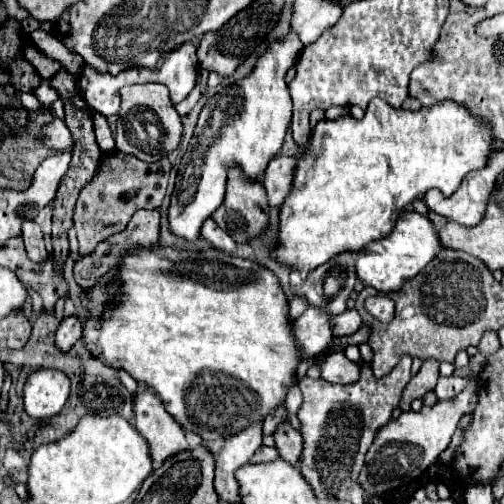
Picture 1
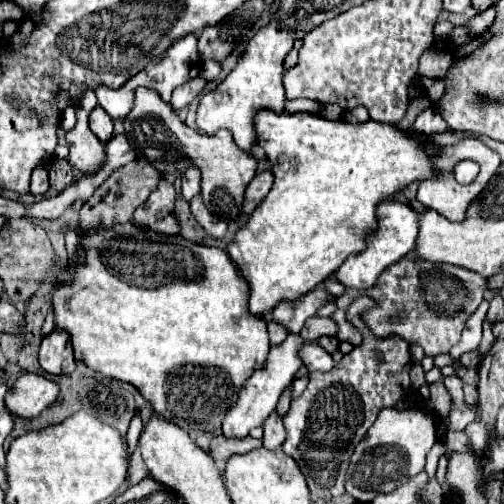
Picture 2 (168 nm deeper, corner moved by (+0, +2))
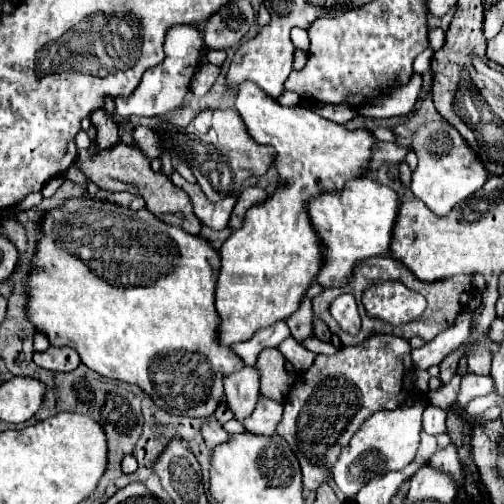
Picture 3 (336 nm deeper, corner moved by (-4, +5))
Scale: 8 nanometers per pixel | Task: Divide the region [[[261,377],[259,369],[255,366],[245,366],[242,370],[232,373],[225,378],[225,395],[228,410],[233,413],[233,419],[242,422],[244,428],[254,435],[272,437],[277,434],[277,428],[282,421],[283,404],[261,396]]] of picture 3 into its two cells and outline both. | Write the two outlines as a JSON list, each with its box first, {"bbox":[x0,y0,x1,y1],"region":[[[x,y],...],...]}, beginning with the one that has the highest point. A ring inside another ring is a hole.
[{"bbox":[225,366,261,422],"region":[[[245,366],[242,370],[225,378],[225,395],[228,410],[233,413],[233,419],[244,422],[256,408],[261,397],[261,377],[255,366]]]},{"bbox":[243,396,283,437],"region":[[[261,396],[250,417],[243,422],[243,426],[254,435],[272,437],[277,434],[277,428],[280,421],[282,421],[283,412],[283,404]]]}]

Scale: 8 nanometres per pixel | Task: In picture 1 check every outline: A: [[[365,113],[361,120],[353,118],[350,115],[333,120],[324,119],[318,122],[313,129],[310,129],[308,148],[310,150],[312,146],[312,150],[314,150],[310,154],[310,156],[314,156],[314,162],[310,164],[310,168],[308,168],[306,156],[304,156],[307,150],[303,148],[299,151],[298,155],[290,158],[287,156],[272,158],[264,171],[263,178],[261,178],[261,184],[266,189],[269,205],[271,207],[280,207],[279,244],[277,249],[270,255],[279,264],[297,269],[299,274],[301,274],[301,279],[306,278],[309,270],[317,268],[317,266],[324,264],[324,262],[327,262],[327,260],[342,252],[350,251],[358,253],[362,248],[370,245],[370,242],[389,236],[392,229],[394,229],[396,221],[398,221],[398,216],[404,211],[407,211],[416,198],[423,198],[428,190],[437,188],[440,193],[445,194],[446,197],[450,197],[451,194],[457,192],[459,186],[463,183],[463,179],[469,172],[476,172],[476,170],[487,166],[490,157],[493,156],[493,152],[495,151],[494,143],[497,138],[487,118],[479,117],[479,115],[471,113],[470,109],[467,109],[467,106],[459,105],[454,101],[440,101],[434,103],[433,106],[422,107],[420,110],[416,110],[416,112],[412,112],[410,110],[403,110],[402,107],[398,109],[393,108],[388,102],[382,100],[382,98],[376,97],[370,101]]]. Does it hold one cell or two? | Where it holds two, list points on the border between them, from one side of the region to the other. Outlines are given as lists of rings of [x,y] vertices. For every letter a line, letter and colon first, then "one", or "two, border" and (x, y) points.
A: two, border (298, 154), (301, 156), (294, 165), (290, 191), (283, 199), (280, 207)

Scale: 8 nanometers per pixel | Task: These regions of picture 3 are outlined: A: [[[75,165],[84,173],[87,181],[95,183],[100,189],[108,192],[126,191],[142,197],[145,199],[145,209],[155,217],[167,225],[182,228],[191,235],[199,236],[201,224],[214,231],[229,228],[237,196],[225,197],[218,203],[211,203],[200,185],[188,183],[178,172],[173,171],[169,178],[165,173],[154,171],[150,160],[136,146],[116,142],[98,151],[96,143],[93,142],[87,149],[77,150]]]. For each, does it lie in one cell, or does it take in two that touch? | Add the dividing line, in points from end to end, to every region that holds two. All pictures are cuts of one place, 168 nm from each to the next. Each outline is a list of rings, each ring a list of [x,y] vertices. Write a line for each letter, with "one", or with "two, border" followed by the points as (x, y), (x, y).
A: two, border (170, 178), (186, 194), (194, 215), (201, 223)

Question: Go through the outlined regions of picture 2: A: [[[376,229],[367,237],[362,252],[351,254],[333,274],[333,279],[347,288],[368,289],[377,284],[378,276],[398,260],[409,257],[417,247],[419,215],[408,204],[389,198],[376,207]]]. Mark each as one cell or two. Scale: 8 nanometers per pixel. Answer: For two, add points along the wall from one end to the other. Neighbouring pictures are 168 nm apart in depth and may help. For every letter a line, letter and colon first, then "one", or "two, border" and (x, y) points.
A: one

